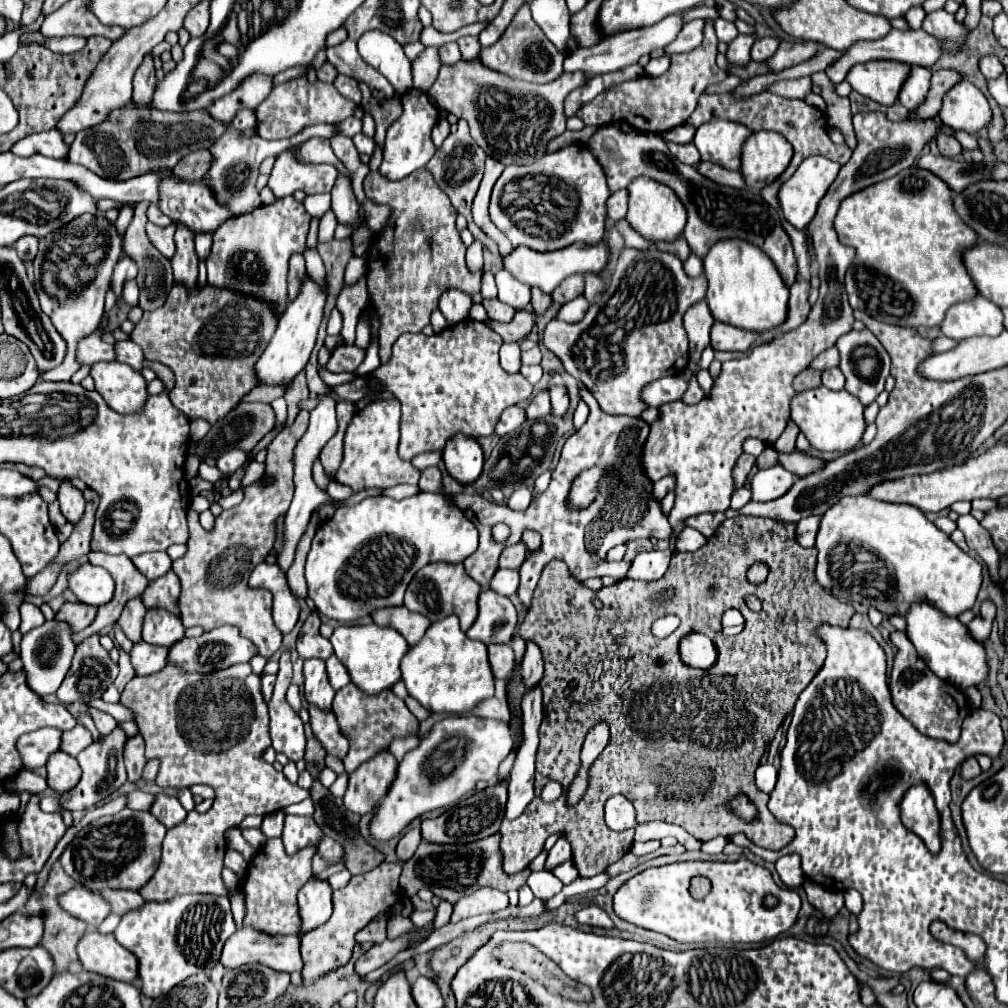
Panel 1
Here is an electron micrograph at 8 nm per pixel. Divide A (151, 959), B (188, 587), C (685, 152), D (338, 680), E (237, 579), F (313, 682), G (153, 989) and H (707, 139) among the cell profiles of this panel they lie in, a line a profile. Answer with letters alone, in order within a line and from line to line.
A G
B E
C
D
F
H

